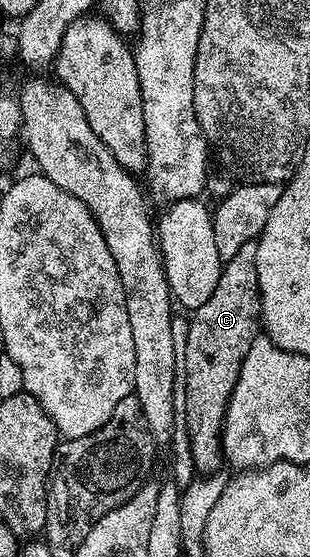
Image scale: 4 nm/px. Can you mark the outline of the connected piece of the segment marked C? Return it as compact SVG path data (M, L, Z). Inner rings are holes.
M257 242L246 243L240 251L226 259L223 265L223 272L217 281L217 285L213 289L213 294L205 297L205 305L201 305L195 311L190 312L188 325L188 336L185 344L185 369L184 369L184 391L185 391L185 421L188 422L189 445L193 455L193 465L196 472L199 473L215 473L220 469L219 466L224 466L225 460L223 457L223 418L227 412L227 402L233 393L233 389L237 385L237 377L241 373L241 365L245 361L245 353L249 353L249 345L253 345L253 341L260 338L261 335L261 316L263 310L261 309L261 293L259 292L259 282L257 281Z

